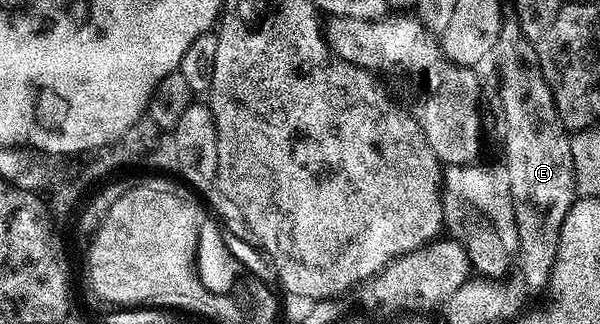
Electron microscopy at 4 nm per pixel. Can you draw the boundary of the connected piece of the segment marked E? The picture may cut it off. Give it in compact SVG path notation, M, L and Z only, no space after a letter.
M515 19L504 21L496 43L495 60L500 71L500 108L504 111L502 164L510 172L517 218L518 268L520 264L520 276L530 287L540 288L553 279L564 220L570 215L578 196L572 142L542 74L536 45L524 37Z

